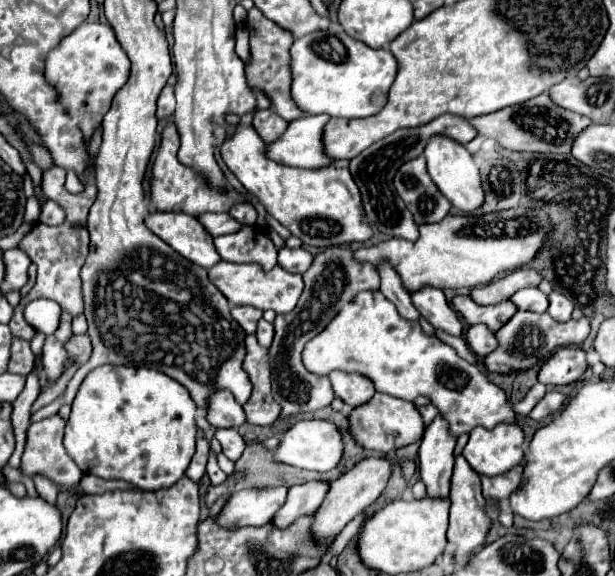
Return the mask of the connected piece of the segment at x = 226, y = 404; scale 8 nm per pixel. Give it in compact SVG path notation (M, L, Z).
M226 390L210 396L210 412L206 418L216 428L240 428L246 422L242 406Z

